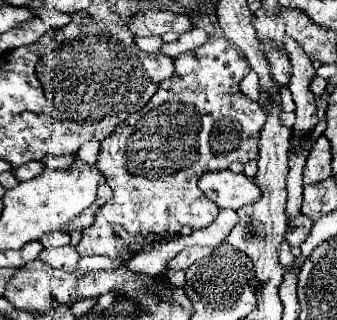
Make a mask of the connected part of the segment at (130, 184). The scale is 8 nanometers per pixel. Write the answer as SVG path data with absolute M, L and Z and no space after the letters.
M209 34L203 46L175 58L173 76L159 84L149 104L129 116L107 140L101 142L97 164L113 190L113 198L97 210L95 222L83 230L83 238L77 246L79 256L101 254L129 260L141 252L145 244L171 238L183 226L197 230L215 220L219 208L199 192L199 176L209 170L229 168L231 162L247 164L259 156L259 134L267 120L267 112L257 102L247 100L239 90L239 82L249 70L247 60L237 52L235 44L217 34Z

